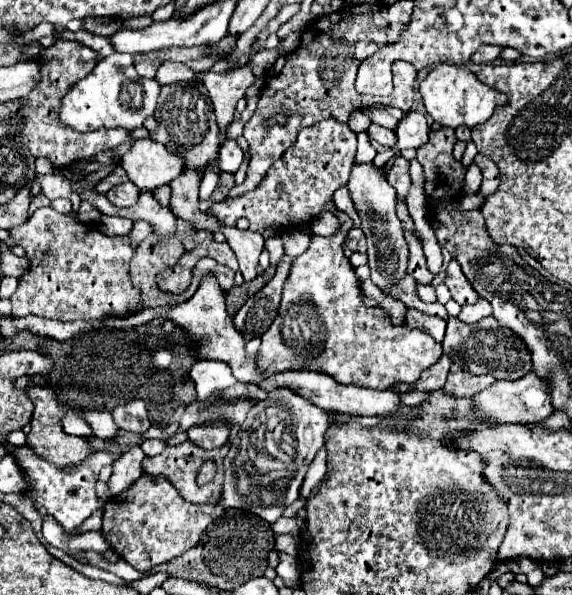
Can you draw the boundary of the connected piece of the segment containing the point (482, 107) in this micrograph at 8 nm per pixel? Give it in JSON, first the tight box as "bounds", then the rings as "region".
{"bounds":[419,64,505,130],"region":[[[449,64],[435,66],[421,82],[419,92],[423,96],[427,114],[441,126],[447,126],[453,130],[459,128],[461,124],[473,128],[481,122],[485,122],[493,114],[493,108],[505,100],[505,96],[501,96],[497,90],[479,82],[473,72],[469,72],[461,66],[449,66]]]}

